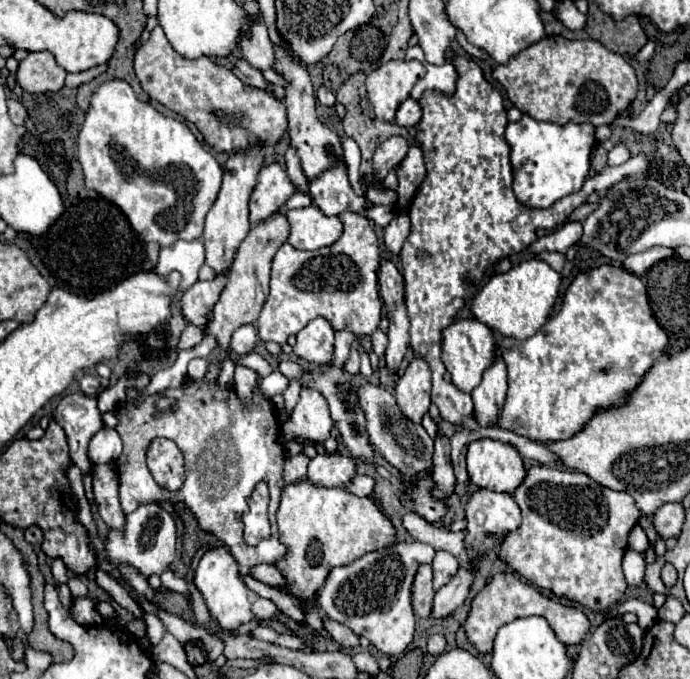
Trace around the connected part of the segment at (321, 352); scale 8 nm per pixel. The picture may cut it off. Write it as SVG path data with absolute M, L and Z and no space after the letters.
M314 318L296 336L294 354L306 362L326 364L334 360L334 328L326 318Z

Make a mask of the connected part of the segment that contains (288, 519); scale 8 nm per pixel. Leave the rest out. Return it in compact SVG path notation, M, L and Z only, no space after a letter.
M302 478L296 484L288 484L282 490L282 502L280 502L276 520L278 520L280 542L288 546L288 554L278 562L278 570L288 580L288 592L300 596L302 600L312 598L322 588L322 584L326 582L326 576L330 574L334 566L350 564L368 552L392 546L396 536L396 530L392 522L388 520L388 516L384 516L370 498L354 496L344 488L322 488L310 482L308 478Z

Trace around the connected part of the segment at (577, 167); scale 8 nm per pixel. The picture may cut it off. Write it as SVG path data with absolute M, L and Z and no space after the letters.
M522 116L516 124L508 124L506 128L506 142L510 144L510 162L514 168L514 184L512 190L516 198L522 202L526 208L550 208L556 200L578 192L588 176L590 170L590 152L596 146L596 136L594 136L594 126L592 124L550 124L550 122L538 122L530 116Z

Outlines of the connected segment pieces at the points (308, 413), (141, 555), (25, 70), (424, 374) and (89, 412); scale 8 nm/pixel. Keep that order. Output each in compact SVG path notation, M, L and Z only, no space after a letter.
M302 388L300 400L292 412L290 422L282 424L282 440L290 442L302 436L312 442L326 442L330 438L332 418L326 398L314 388Z
M156 502L142 504L134 512L126 514L124 530L108 530L106 540L106 556L112 564L130 564L134 566L144 578L160 576L166 570L174 572L174 558L176 558L176 524L174 518Z
M30 52L18 66L16 82L28 94L56 92L64 86L66 70L50 62L50 52Z
M414 356L394 390L398 406L410 422L420 422L422 416L428 412L430 388L430 366L424 358Z
M82 392L68 394L56 406L54 418L66 432L72 462L84 474L90 472L92 462L88 460L88 442L100 428L104 428L102 414L96 406L96 398L86 396Z

